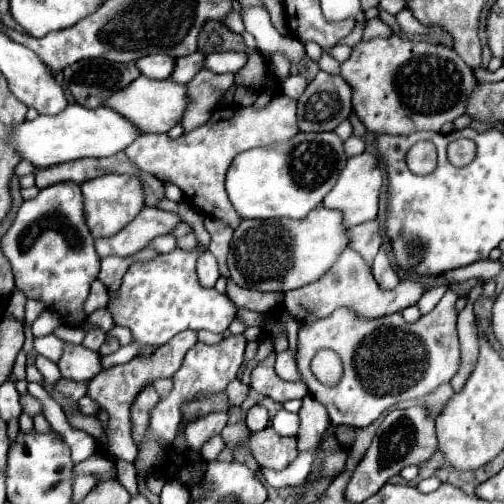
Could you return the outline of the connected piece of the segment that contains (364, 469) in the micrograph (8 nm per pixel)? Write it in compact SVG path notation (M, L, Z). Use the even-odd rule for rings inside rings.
M410 407L402 411L390 411L384 421L380 423L368 451L358 461L356 469L350 475L346 485L346 499L350 503L362 503L372 497L390 477L398 475L406 465L418 465L426 461L436 451L436 433L434 433L434 419L426 413L424 407Z

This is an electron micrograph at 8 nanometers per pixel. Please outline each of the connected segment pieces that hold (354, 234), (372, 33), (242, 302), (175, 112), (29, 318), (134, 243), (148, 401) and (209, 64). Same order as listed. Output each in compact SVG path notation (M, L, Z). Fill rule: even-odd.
M368 221L348 229L348 247L360 253L366 265L372 265L380 245L382 245L382 235L378 229L378 221Z
M374 17L374 19L366 21L366 29L364 29L364 37L362 39L372 39L372 37L384 37L384 39L388 39L390 35L392 35L390 27L380 17Z
M226 279L226 283L228 283L226 293L236 307L266 313L266 311L272 311L276 305L280 305L284 299L282 293L262 293L262 291L254 291L254 289L240 289L232 279Z
M140 75L128 89L120 89L104 101L106 107L124 115L132 125L140 129L140 133L168 133L180 119L186 109L186 85L178 85L174 81L156 81Z
M30 299L28 303L26 303L26 317L24 317L24 321L28 323L28 325L32 325L38 317L40 317L40 313L44 311L44 305L40 303L40 301L34 301L34 299Z
M142 207L134 221L130 221L120 233L112 235L110 239L98 239L94 241L96 251L100 257L106 255L118 255L128 257L144 249L148 241L154 237L170 233L180 223L180 217L168 211L160 211L156 207Z
M146 387L144 393L140 393L136 397L136 403L132 405L132 437L134 441L142 441L144 429L148 427L148 413L152 409L152 405L156 405L158 393L154 391L154 387Z
M218 51L218 53L210 53L204 61L204 69L212 71L212 73L236 73L244 67L246 63L246 55L244 53L234 53L234 51Z

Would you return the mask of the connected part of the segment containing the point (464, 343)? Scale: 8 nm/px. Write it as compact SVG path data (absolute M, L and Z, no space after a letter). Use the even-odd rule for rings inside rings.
M470 303L458 315L458 337L460 337L460 369L452 377L454 391L462 389L462 385L466 383L466 379L478 359L478 329L474 323L474 313L472 313Z

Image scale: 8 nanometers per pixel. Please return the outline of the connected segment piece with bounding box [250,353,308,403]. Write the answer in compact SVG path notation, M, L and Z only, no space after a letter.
M268 355L252 369L252 389L270 397L272 401L284 403L288 399L304 399L308 395L308 387L304 383L288 383L274 373L274 355Z

